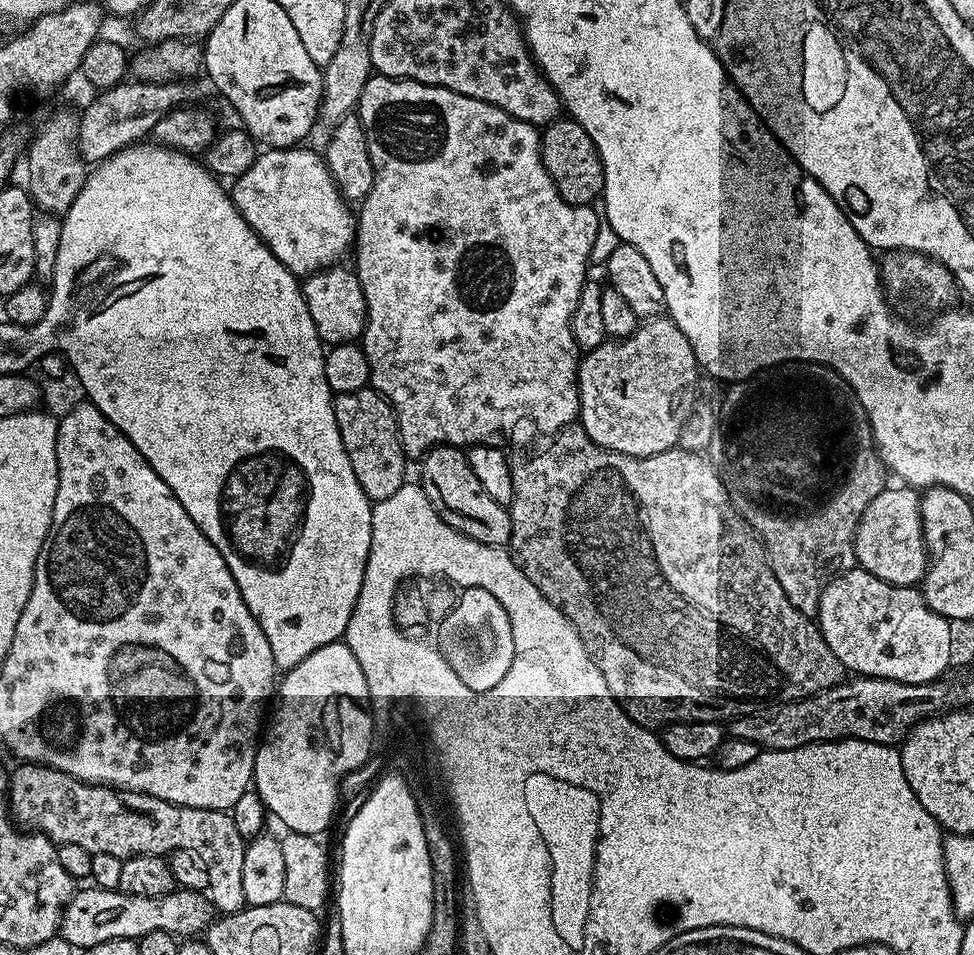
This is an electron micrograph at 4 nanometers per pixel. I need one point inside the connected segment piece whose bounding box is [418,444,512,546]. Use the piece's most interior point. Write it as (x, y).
(461, 501)

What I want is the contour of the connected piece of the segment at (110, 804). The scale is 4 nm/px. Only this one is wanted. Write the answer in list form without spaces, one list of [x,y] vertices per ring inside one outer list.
[[[21,763],[16,767],[20,768],[13,767],[10,772],[8,806],[17,825],[40,832],[57,846],[82,846],[87,852],[114,854],[123,861],[131,856],[167,857],[174,850],[190,850],[206,866],[213,909],[227,914],[245,907],[242,862],[246,838],[238,832],[232,814],[178,806],[150,794],[109,788],[107,784],[87,784],[44,764]]]

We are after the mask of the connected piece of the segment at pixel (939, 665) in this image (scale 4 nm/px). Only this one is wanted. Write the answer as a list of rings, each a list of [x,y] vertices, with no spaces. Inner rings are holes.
[[[859,566],[829,580],[820,595],[815,619],[822,638],[826,638],[826,646],[834,650],[834,658],[838,658],[844,669],[852,674],[874,676],[877,680],[897,680],[903,684],[930,684],[943,677],[940,675],[952,660],[953,625],[942,614],[930,610],[923,591],[916,586],[903,588],[882,582],[882,578],[874,578],[874,574]]]

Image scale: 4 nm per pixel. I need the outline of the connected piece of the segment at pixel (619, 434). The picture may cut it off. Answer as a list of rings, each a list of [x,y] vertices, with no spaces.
[[[667,318],[645,319],[625,340],[609,338],[579,361],[579,427],[598,446],[627,456],[662,454],[677,447],[683,428],[694,412],[692,403],[696,400],[696,372],[698,365],[694,350],[686,334],[678,330],[674,321]]]

